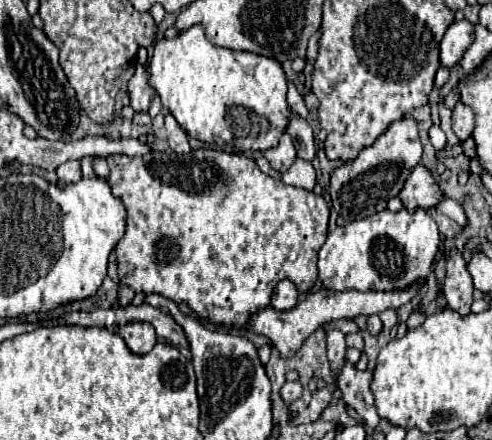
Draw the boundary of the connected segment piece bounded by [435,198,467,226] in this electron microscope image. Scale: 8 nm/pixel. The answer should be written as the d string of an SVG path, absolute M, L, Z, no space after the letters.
M441 198L441 200L435 204L435 210L441 212L441 214L445 214L445 216L449 216L449 218L455 220L459 226L461 226L461 224L463 224L463 226L467 224L467 218L465 218L461 206L459 206L455 200L451 200L451 198Z

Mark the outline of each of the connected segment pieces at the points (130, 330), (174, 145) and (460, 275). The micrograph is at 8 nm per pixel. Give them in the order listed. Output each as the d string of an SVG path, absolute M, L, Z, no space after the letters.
M131 322L119 330L119 336L125 340L133 354L147 354L157 344L153 326L147 322Z
M165 114L165 128L167 128L167 134L169 134L169 146L175 154L189 154L191 152L191 146L189 146L189 140L187 140L187 134L185 130L177 124L177 120L171 116L171 114Z
M455 250L447 258L447 276L443 284L443 296L453 312L467 316L473 304L473 280L465 268L465 260Z

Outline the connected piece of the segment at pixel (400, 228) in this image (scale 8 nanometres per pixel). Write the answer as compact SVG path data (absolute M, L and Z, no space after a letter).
M399 210L399 212L379 212L369 218L349 222L347 226L339 226L329 232L327 242L319 250L319 280L327 290L401 290L411 286L417 278L427 278L433 266L433 258L439 248L439 230L435 220L423 210L415 212Z

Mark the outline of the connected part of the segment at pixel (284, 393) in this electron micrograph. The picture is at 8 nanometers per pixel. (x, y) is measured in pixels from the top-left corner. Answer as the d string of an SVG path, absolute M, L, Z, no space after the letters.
M285 382L281 388L281 398L287 406L291 406L291 402L295 402L301 396L301 384L299 382Z

